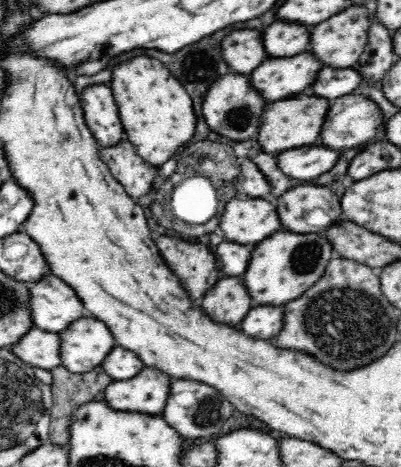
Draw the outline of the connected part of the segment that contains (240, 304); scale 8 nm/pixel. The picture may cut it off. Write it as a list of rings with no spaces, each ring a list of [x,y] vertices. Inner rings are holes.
[[[242,277],[221,278],[216,281],[216,289],[204,295],[204,309],[212,313],[212,317],[220,317],[220,321],[242,321],[250,311],[250,295],[242,283]]]

